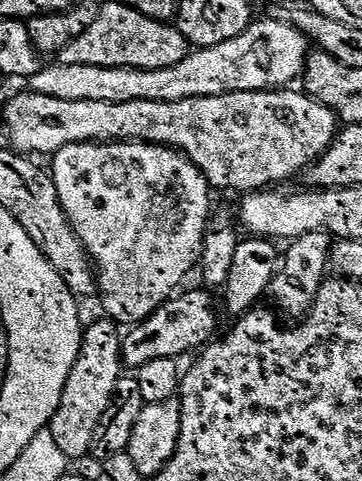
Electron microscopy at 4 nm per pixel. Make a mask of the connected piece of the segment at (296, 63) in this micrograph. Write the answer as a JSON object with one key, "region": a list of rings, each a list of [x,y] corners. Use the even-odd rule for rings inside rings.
{"region":[[[273,18],[254,20],[252,24],[240,33],[235,39],[225,40],[211,48],[192,50],[187,57],[175,64],[174,67],[157,69],[139,68],[101,68],[91,64],[63,64],[54,63],[53,66],[44,66],[40,72],[29,79],[32,92],[55,95],[59,99],[75,99],[76,101],[101,102],[179,102],[187,98],[218,97],[223,93],[254,92],[277,89],[288,86],[303,69],[307,53],[308,38],[303,32]]]}

